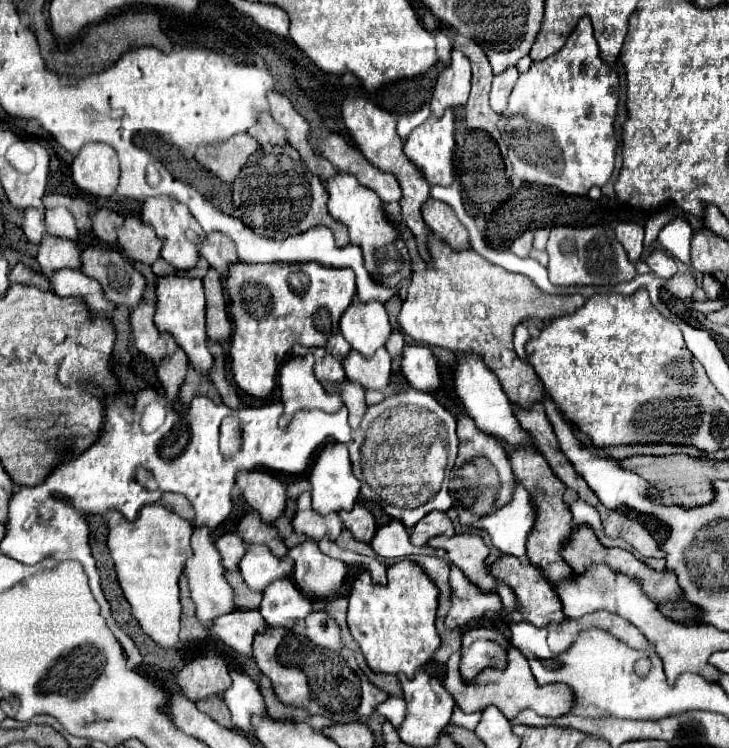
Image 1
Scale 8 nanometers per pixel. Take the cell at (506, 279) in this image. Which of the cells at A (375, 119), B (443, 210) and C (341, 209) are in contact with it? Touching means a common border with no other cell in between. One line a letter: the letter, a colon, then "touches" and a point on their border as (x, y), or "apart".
A: touches (415, 244)
B: touches (448, 243)
C: touches (397, 231)

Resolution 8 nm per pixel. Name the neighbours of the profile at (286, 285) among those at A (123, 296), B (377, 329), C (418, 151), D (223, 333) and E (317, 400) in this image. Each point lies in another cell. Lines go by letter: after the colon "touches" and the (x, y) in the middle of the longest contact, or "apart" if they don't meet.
A: apart
B: touches (342, 313)
C: apart
D: touches (228, 311)
E: touches (279, 368)

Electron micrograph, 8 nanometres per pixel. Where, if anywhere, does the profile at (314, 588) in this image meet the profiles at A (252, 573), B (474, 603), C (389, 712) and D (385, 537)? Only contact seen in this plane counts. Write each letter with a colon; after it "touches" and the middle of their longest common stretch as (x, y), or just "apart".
A: touches (293, 564)
B: apart
C: apart
D: apart

